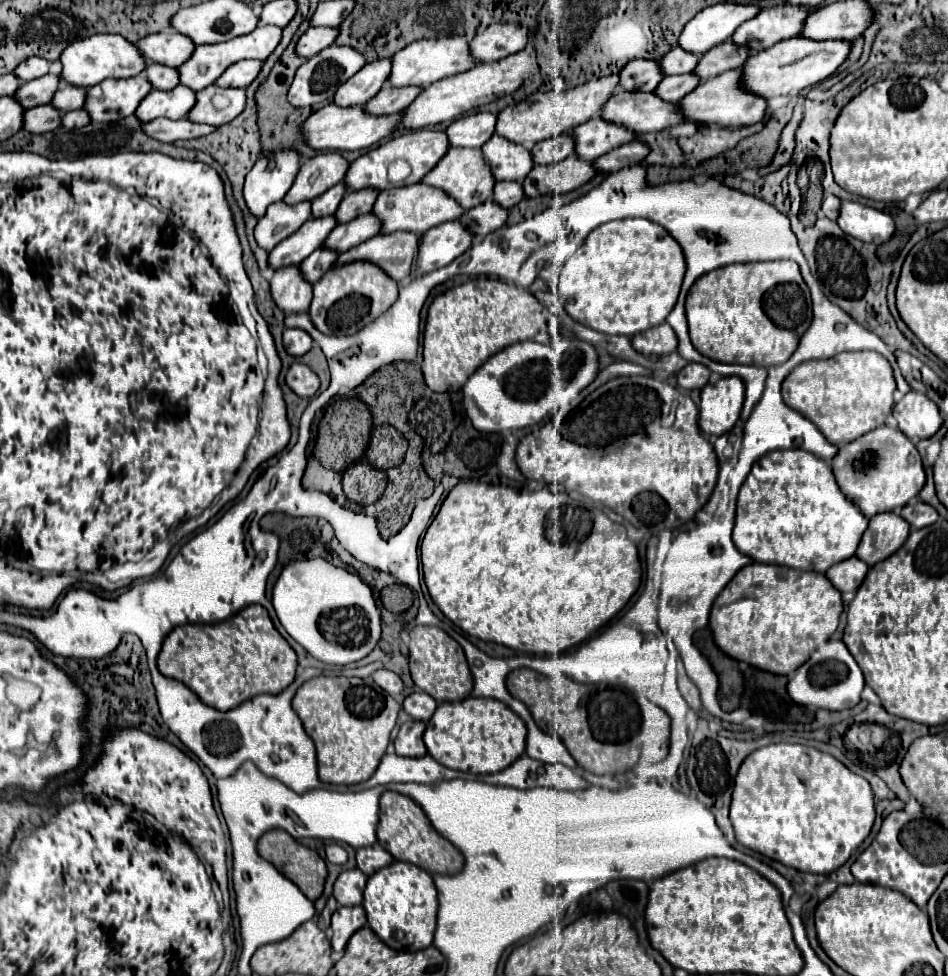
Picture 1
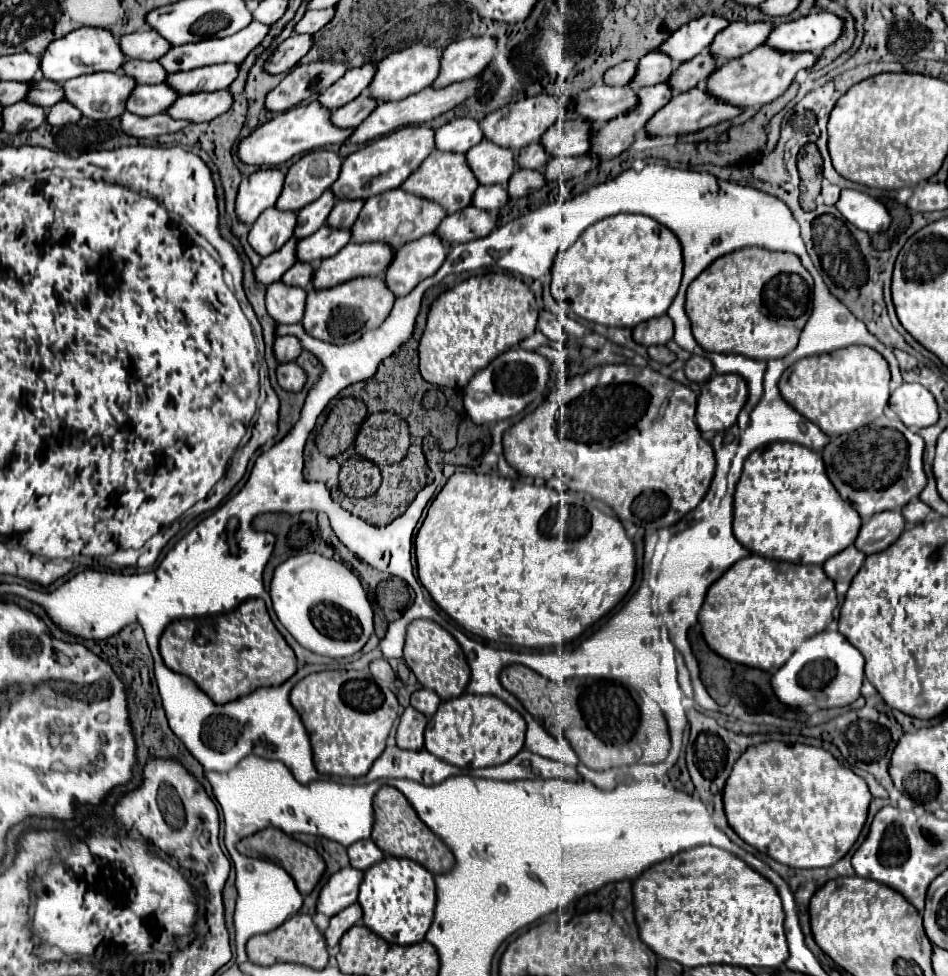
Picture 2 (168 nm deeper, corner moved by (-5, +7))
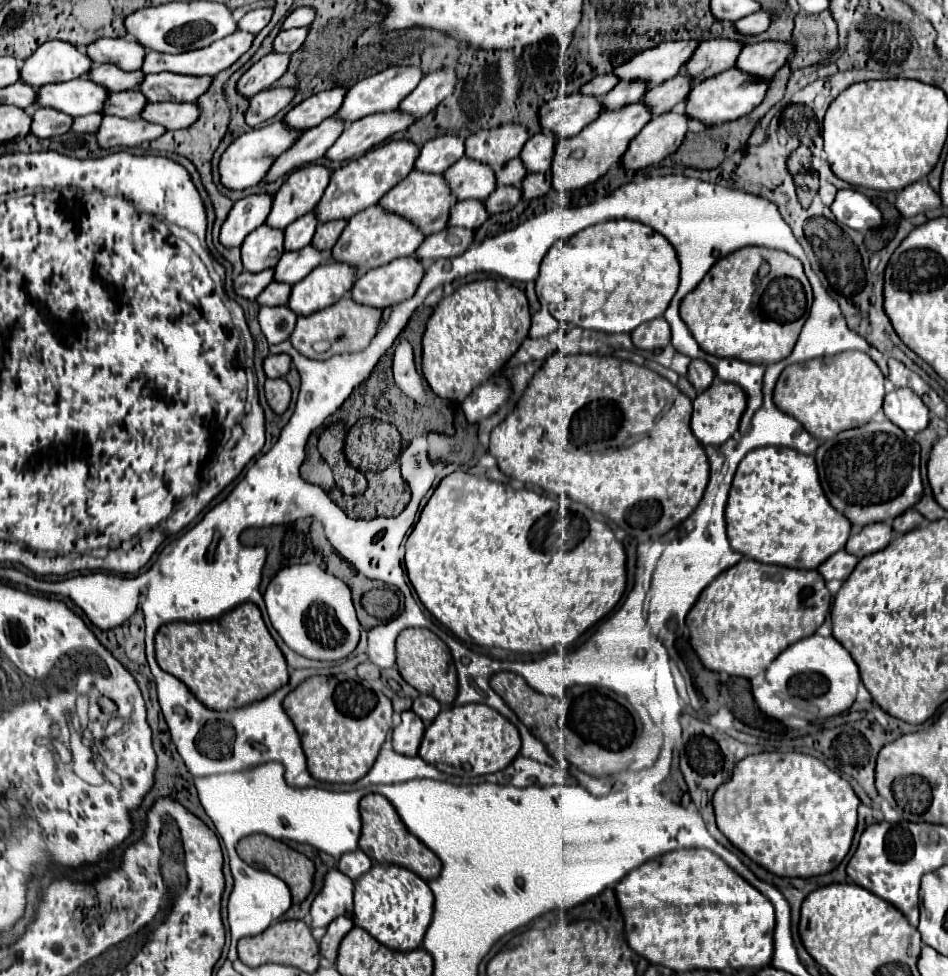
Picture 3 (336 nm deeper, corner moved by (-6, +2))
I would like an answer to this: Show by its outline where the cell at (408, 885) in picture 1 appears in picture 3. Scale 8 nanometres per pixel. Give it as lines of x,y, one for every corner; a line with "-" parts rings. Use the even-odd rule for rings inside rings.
374,863
368,873
356,879
354,887
354,925
368,931
376,941
394,951
410,951
422,945
432,921
434,895
424,879
406,867

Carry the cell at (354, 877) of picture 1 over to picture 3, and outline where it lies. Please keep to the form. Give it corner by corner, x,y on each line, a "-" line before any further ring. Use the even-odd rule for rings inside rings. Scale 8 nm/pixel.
332,869
310,907
312,927
328,927
328,923
340,915
352,917
352,895
354,881
338,869

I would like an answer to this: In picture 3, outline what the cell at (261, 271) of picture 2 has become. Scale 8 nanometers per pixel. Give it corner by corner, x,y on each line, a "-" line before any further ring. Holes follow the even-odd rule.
266,269
260,273
244,271
242,275
238,275
234,279
234,289
238,295
242,295
246,299
256,299
268,287
270,281
274,281
274,269

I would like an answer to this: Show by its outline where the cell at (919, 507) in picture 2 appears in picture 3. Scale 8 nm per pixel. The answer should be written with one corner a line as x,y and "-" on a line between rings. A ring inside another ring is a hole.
910,509
910,511
906,511
904,515
900,515
900,517
894,521
894,533
896,533
896,535
902,535
902,533
918,527
922,521
924,521
924,517
922,517
916,509

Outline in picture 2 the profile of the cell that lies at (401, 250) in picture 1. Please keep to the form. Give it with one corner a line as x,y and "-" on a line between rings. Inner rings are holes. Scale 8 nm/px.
349,242
335,256
325,258
317,266
311,288
325,290
359,276
379,276
389,266
393,254
395,250
385,250
385,246
377,246
377,242
365,246
353,246
353,242

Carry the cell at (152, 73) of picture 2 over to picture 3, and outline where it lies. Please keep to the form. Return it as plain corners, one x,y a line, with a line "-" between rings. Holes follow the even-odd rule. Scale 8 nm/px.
94,65
88,77
100,85
104,85
108,91
128,91
138,89
138,83
142,83
144,73
142,71
122,71
120,67
110,65

